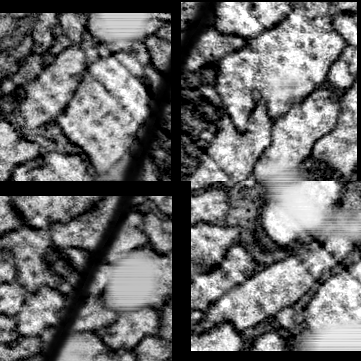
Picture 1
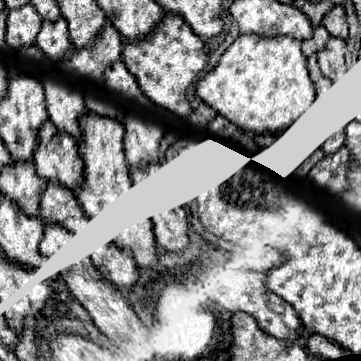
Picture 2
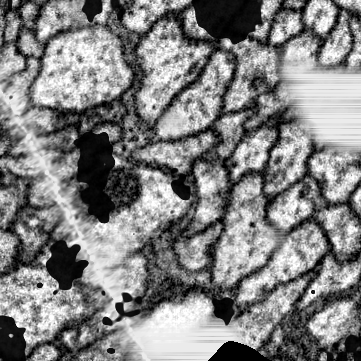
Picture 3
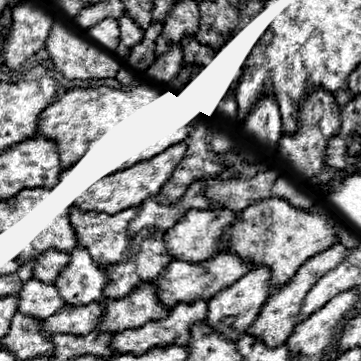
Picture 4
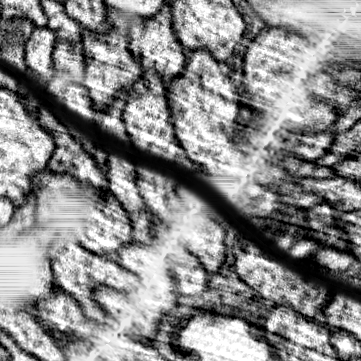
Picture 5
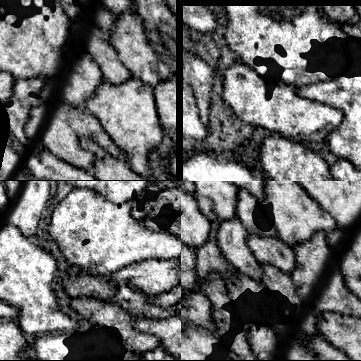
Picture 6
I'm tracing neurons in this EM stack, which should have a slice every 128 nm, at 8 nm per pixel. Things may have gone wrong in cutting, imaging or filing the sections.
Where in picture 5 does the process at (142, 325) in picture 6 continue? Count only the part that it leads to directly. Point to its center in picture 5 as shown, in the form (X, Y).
(344, 195)

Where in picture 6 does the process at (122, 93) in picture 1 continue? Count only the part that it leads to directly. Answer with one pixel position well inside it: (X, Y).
(97, 237)

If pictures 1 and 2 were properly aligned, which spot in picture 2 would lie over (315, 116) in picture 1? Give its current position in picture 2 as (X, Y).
(262, 316)

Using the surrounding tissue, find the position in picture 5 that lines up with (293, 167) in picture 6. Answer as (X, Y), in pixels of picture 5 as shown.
(305, 335)

